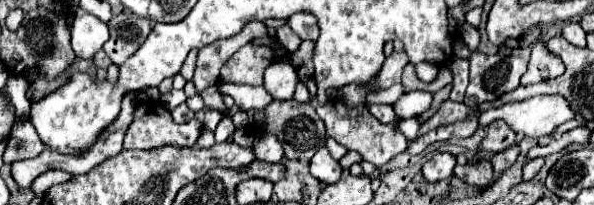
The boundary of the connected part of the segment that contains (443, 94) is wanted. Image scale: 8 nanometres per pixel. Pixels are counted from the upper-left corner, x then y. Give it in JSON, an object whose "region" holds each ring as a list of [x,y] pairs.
{"region":[[[449,84],[443,89],[440,89],[439,91],[433,94],[433,102],[431,104],[431,107],[427,111],[425,111],[425,113],[421,113],[418,115],[420,122],[424,123],[438,111],[440,105],[444,101],[449,99],[451,89],[452,84]]]}

